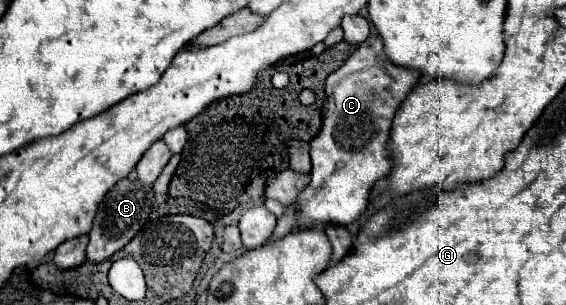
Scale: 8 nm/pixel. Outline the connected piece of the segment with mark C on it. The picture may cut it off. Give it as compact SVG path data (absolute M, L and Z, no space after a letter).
M368 36L332 76L326 78L326 104L320 134L310 142L312 180L296 198L298 226L294 230L324 224L348 226L366 210L372 184L390 172L386 140L396 108L418 84L420 74L394 66L384 58L382 40Z

